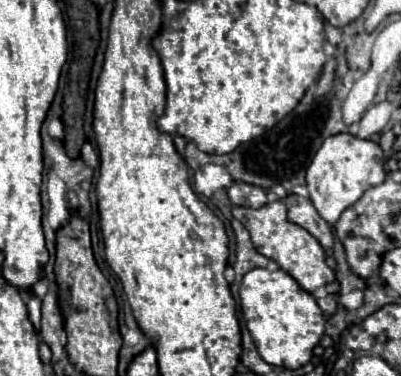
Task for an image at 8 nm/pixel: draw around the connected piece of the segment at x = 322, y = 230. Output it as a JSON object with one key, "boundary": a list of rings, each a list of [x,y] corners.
{"boundary":[[[288,194],[284,198],[284,204],[288,206],[288,220],[302,226],[304,230],[308,230],[324,246],[324,250],[328,252],[328,264],[330,264],[330,268],[334,268],[334,258],[330,256],[330,248],[334,244],[332,230],[326,224],[326,220],[322,220],[322,216],[318,216],[316,208],[310,204],[310,198]]]}

